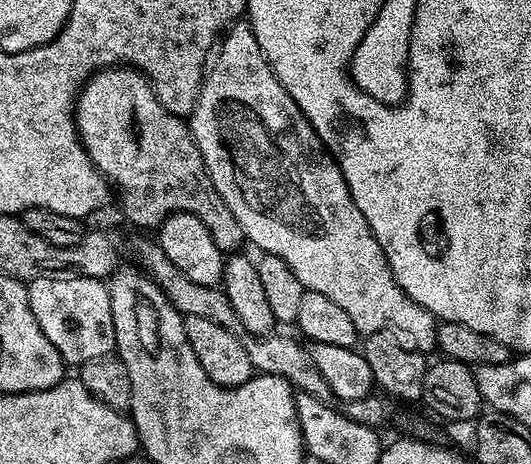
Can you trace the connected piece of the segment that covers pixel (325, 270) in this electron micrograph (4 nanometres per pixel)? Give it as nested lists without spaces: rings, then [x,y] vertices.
[[[237,21],[223,32],[218,43],[218,50],[215,52],[210,66],[204,72],[204,84],[200,86],[198,101],[190,116],[190,130],[192,140],[198,145],[204,168],[208,170],[208,176],[214,189],[218,189],[222,201],[226,201],[226,205],[230,205],[230,213],[234,213],[238,225],[242,225],[245,240],[249,244],[253,243],[258,249],[257,252],[282,257],[282,261],[286,261],[286,265],[290,265],[290,269],[294,269],[294,277],[298,277],[298,281],[302,281],[304,288],[323,293],[332,301],[337,302],[349,314],[357,334],[374,333],[376,321],[390,319],[390,321],[400,321],[400,325],[402,325],[402,297],[400,297],[402,288],[398,286],[396,278],[393,276],[393,271],[390,269],[389,262],[386,261],[382,247],[374,237],[370,225],[367,224],[366,217],[362,217],[362,211],[358,209],[358,205],[355,205],[354,199],[350,195],[349,186],[346,185],[332,154],[324,147],[318,133],[314,133],[314,129],[308,118],[302,113],[302,109],[298,109],[298,105],[294,105],[294,97],[290,97],[290,93],[286,93],[286,89],[282,89],[282,81],[278,81],[278,77],[274,77],[274,69],[270,69],[258,41],[254,37],[254,29],[247,21]]]

